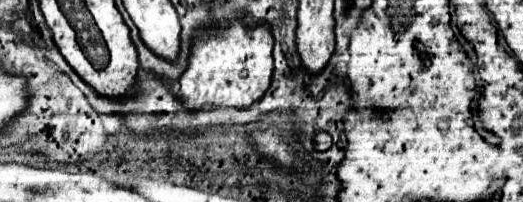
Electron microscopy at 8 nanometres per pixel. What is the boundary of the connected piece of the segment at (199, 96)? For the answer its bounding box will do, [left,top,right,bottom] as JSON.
[178,17,274,109]

